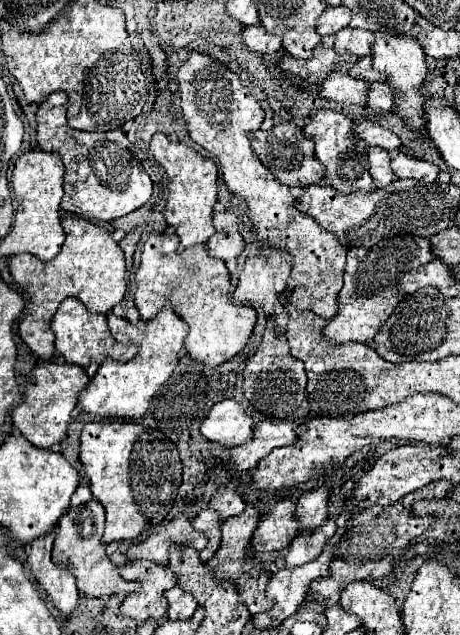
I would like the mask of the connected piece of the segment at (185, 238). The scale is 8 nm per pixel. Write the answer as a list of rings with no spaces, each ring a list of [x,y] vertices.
[[[156,134],[150,142],[150,150],[156,158],[156,162],[166,170],[168,176],[168,202],[164,210],[166,224],[174,228],[176,236],[180,238],[178,252],[196,246],[206,244],[208,238],[214,234],[212,226],[212,206],[216,202],[216,164],[212,160],[206,160],[198,156],[192,148],[188,148],[182,142],[172,142],[164,134]]]

